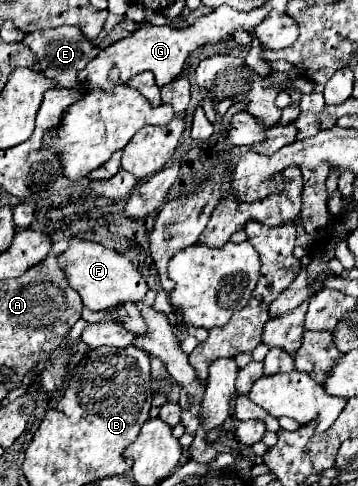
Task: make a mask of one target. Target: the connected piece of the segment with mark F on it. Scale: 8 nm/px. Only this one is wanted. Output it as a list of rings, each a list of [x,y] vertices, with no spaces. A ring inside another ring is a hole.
[[[73,238],[69,240],[69,248],[57,258],[57,262],[65,272],[69,288],[73,288],[81,296],[83,306],[87,306],[89,310],[107,310],[123,302],[139,302],[147,292],[147,284],[135,264],[97,242]]]

